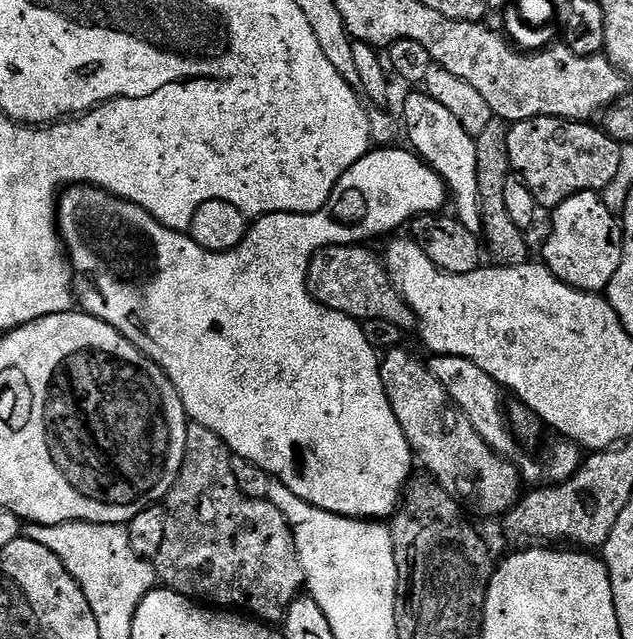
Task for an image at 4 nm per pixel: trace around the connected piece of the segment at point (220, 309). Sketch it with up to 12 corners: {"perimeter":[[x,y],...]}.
{"perimeter":[[374,147],[315,213],[204,251],[95,185],[56,201],[81,312],[293,495],[386,519],[412,450],[330,245],[438,213]]}

